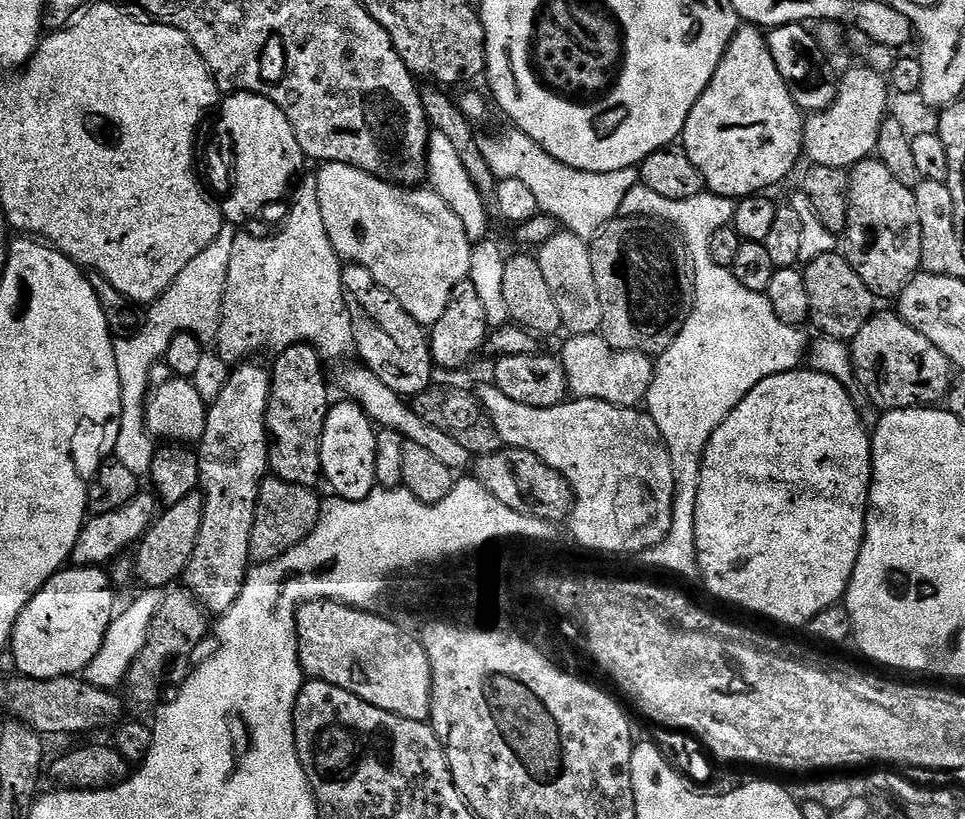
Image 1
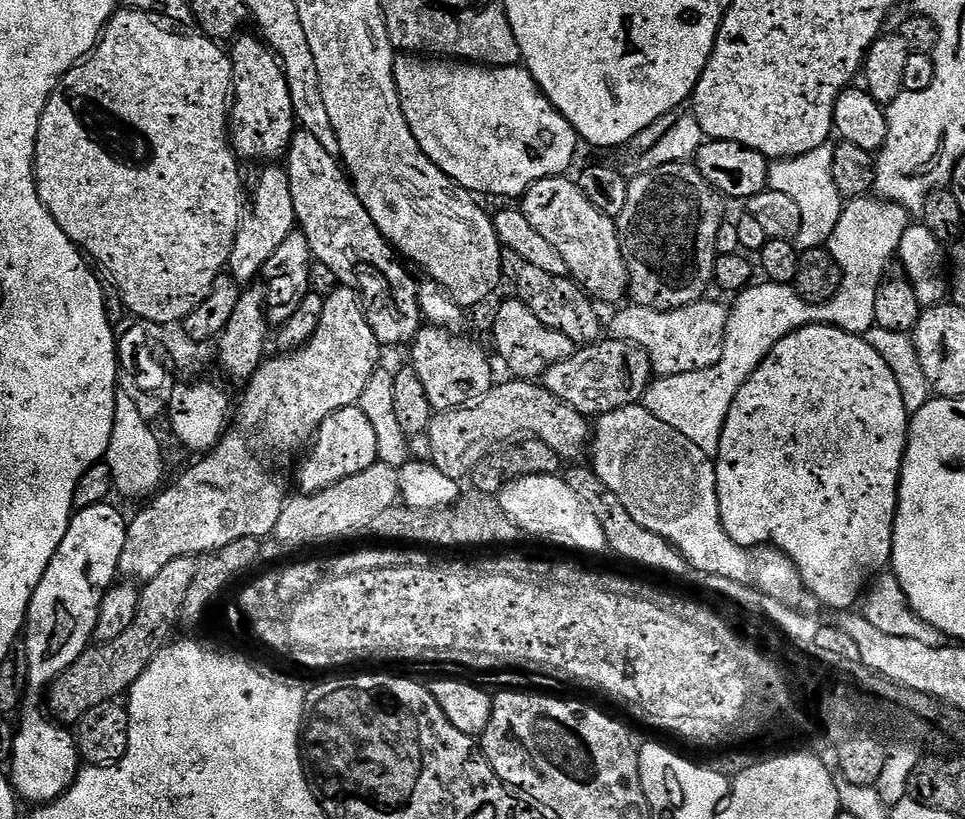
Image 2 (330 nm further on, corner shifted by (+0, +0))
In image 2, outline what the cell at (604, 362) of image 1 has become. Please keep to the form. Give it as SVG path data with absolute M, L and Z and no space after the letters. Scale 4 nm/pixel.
M705 298L694 302L690 306L682 306L678 310L654 310L653 308L647 308L641 304L629 303L628 308L621 307L619 310L621 312L616 312L612 316L612 332L610 332L611 339L613 340L623 340L625 344L637 344L642 350L646 350L646 354L650 358L652 363L653 373L657 377L661 376L677 376L678 374L690 374L691 372L697 372L698 370L706 370L707 368L712 368L717 362L722 358L724 353L724 339L726 338L726 328L728 326L728 314L730 311L729 305L719 304L718 301L712 300L713 298Z

